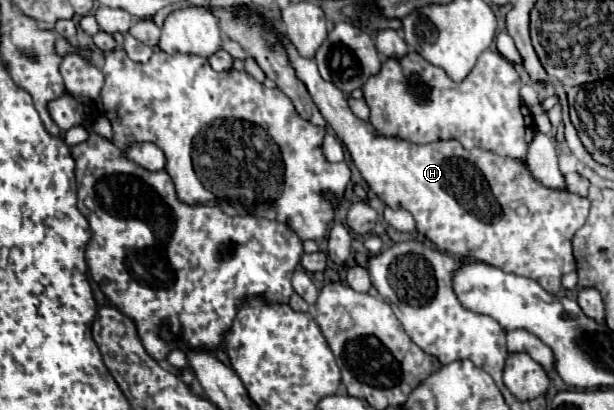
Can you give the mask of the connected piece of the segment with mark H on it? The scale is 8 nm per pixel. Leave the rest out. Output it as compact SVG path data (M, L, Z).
M284 40L284 44L296 76L306 84L324 120L346 144L368 188L386 206L412 212L418 232L446 254L480 260L504 272L528 276L546 292L560 292L562 276L576 268L570 242L588 218L588 198L568 190L546 188L530 174L522 160L480 148L464 150L456 140L412 144L376 134L370 122L350 112L344 92L322 80L314 60L302 58L290 42Z

